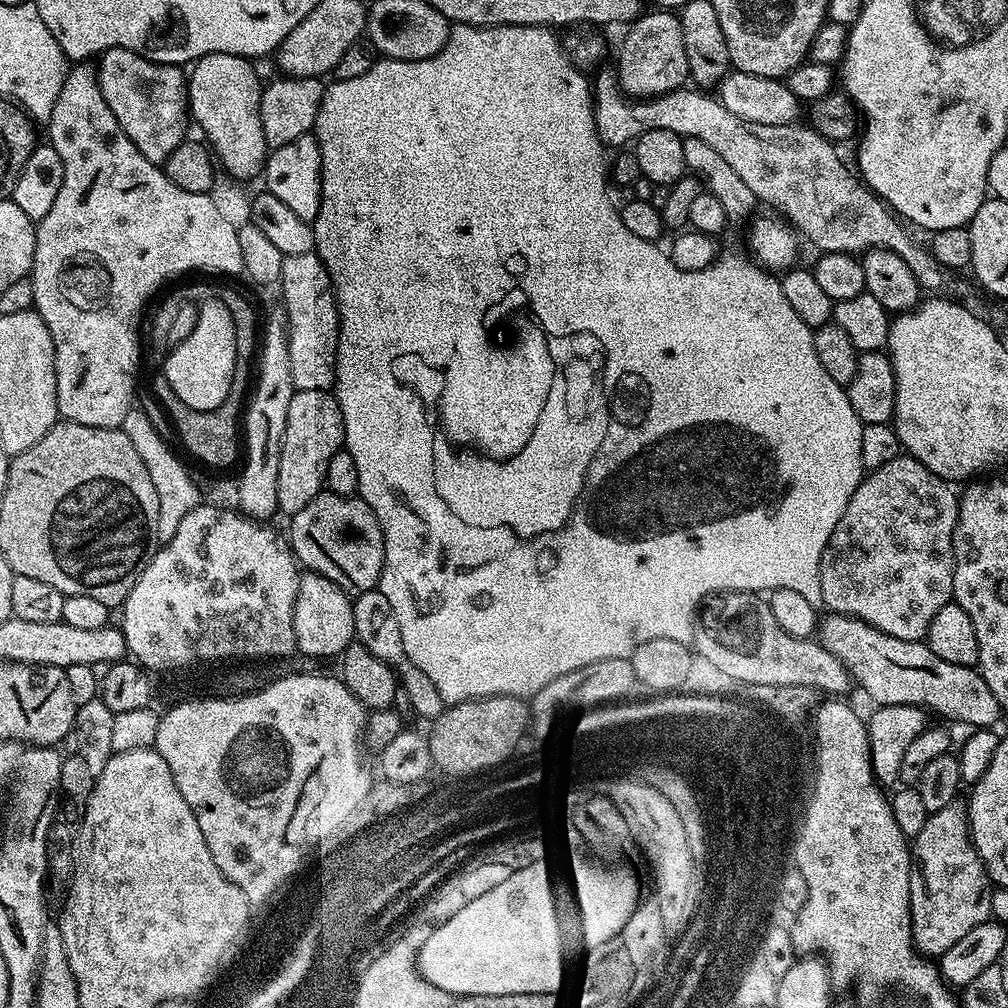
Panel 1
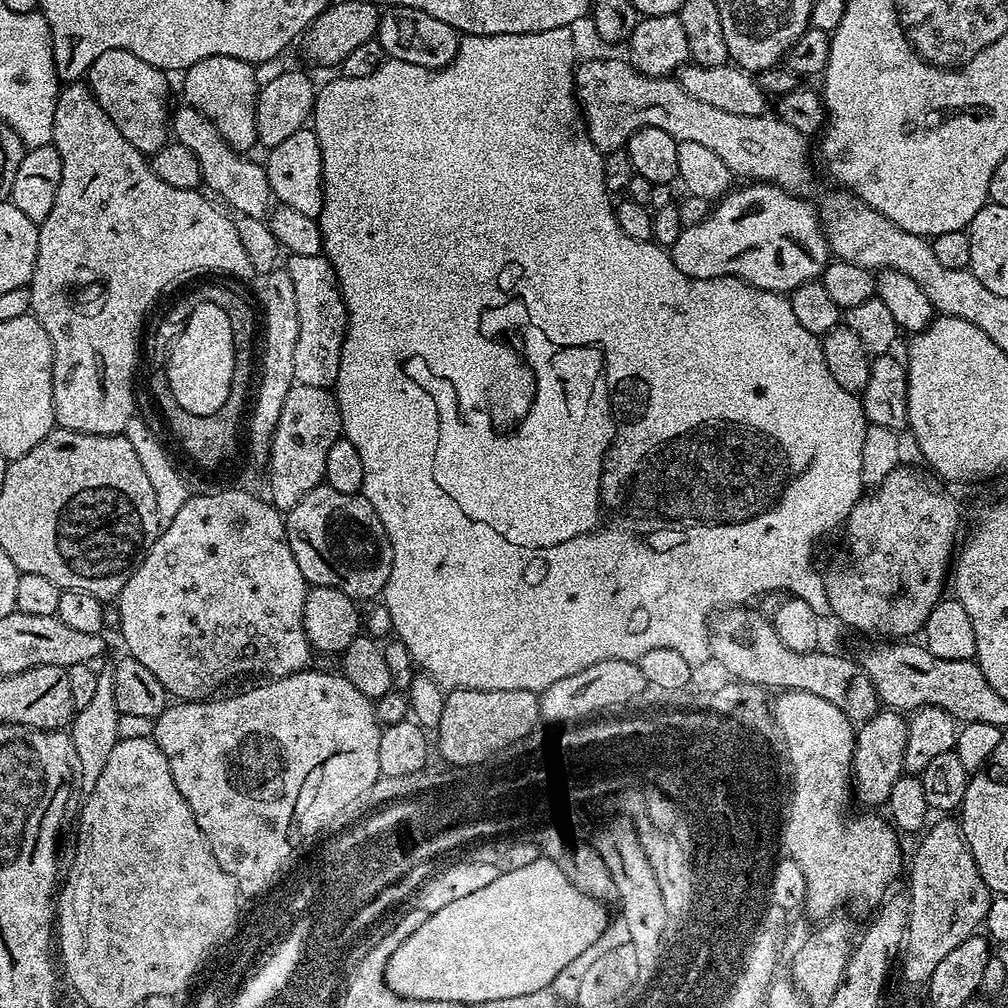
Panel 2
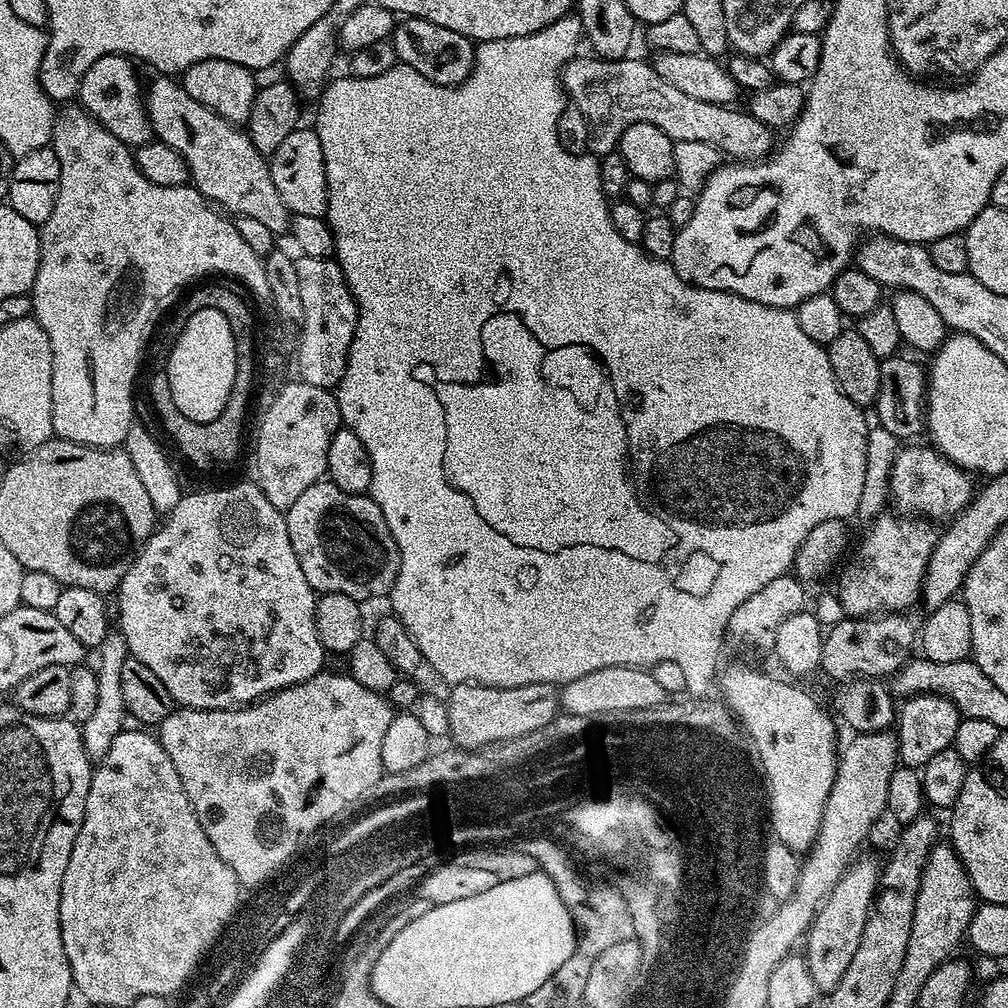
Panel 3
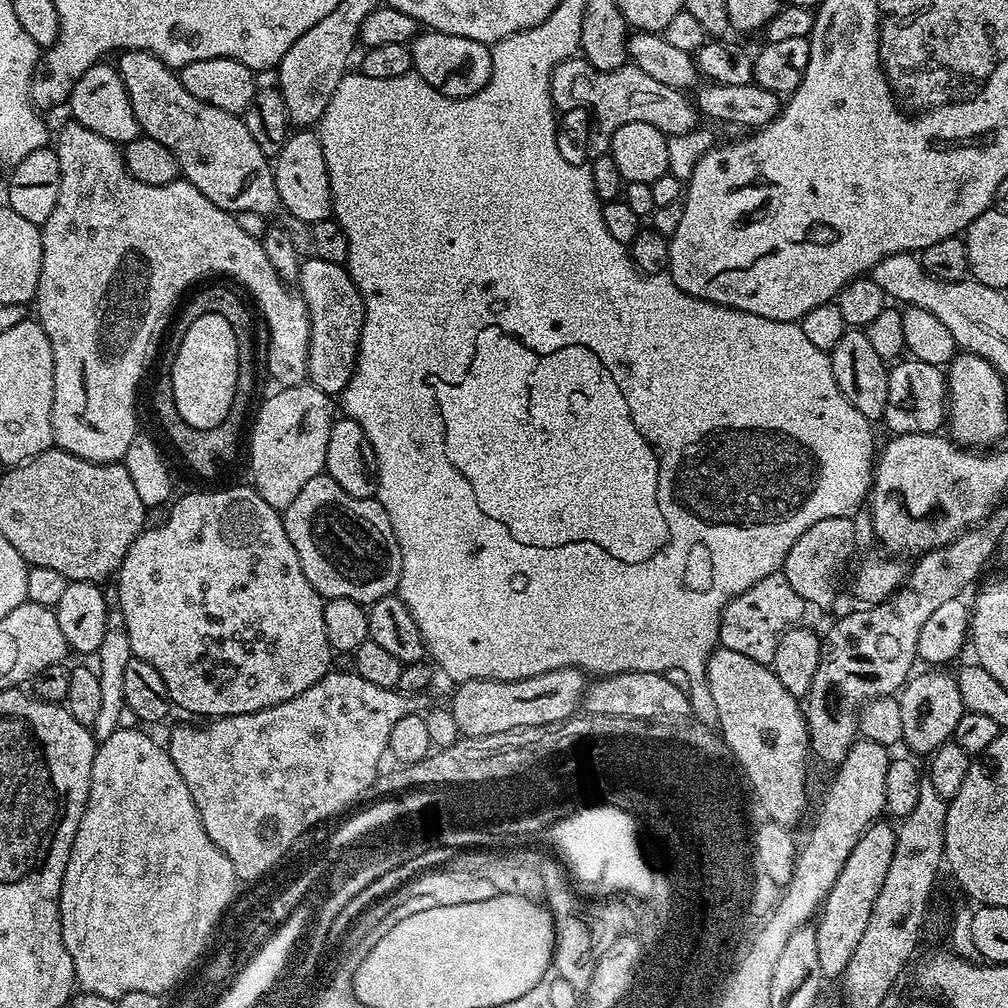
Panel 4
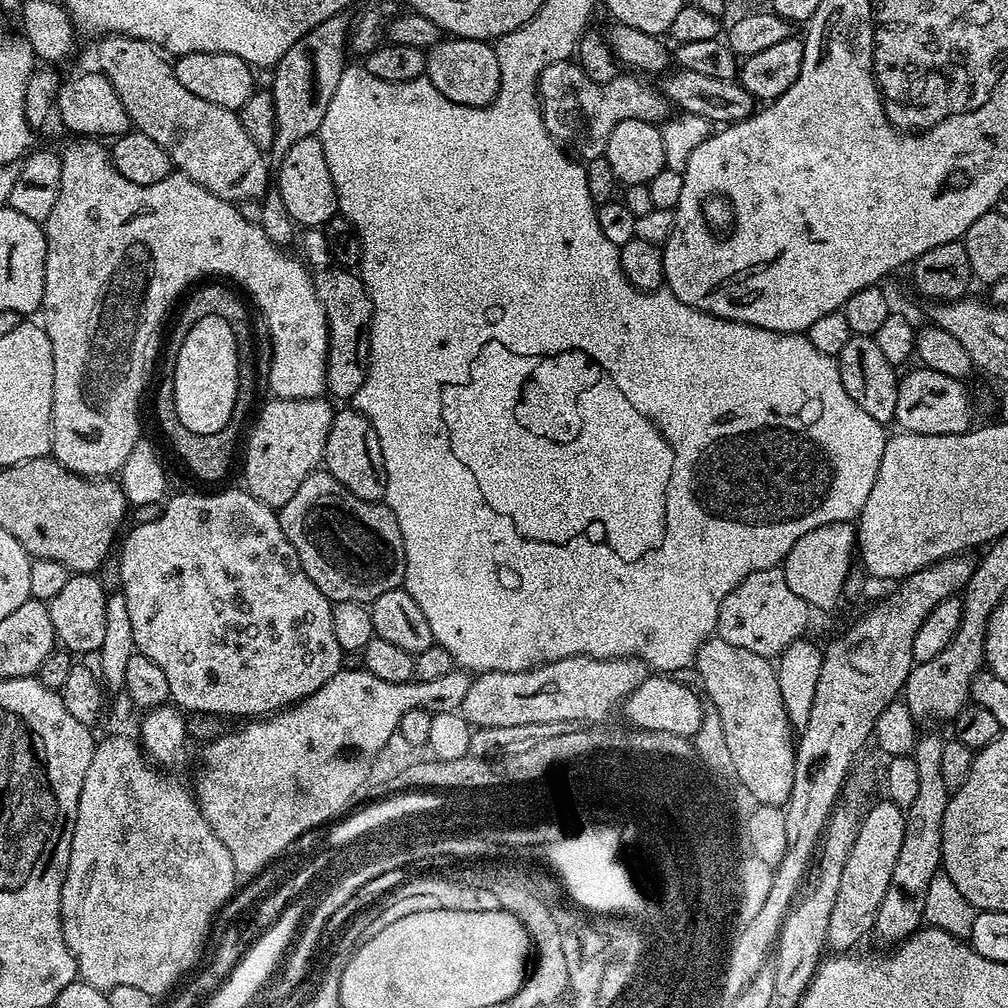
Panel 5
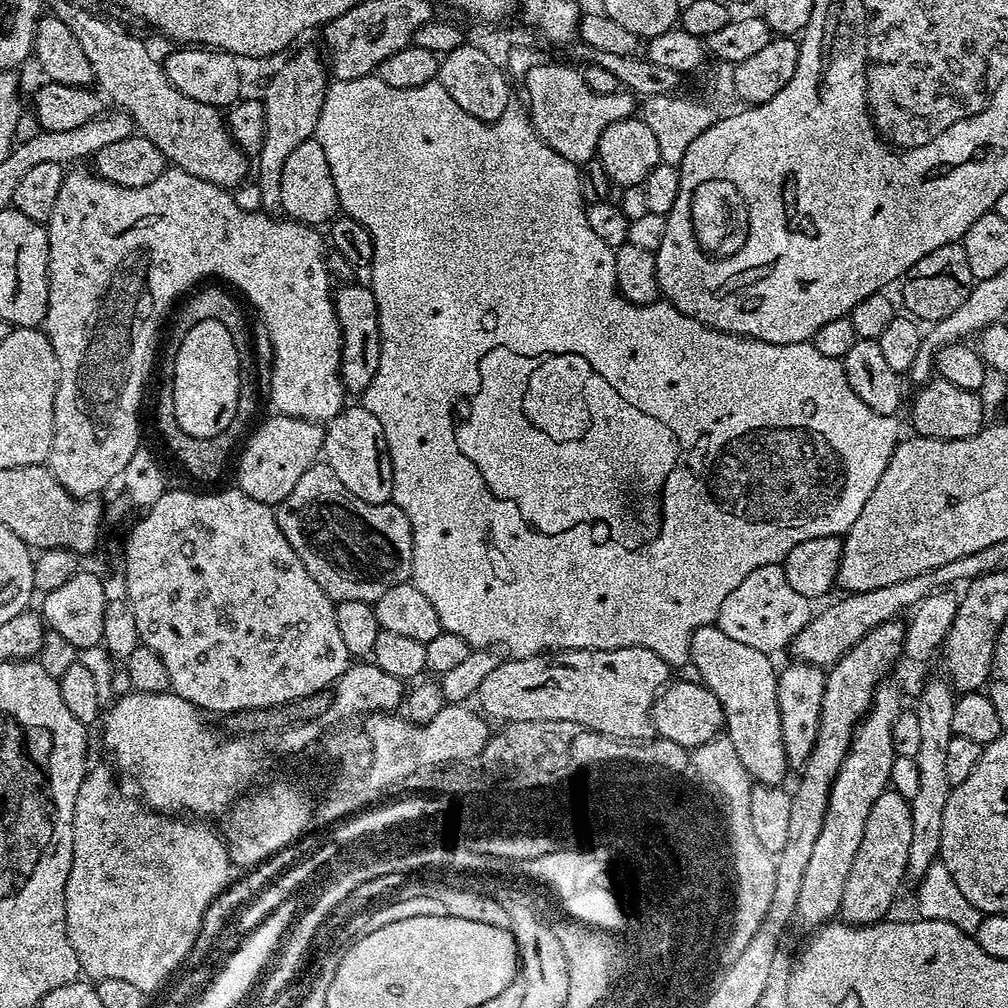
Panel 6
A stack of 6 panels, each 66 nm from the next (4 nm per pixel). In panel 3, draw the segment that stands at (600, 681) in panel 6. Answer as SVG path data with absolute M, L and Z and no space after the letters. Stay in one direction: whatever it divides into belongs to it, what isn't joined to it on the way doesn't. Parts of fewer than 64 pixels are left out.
M457 684L446 696L448 706L448 736L451 743L458 748L485 748L487 744L501 744L503 740L513 740L519 736L530 734L534 730L542 730L558 715L560 698L557 689L551 684L531 684L530 686L514 686L513 688L491 688L485 684Z

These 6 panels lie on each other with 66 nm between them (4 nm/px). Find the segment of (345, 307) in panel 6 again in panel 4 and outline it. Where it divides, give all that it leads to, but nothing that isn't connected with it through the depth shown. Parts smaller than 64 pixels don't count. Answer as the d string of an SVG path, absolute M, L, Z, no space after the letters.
M308 258L301 263L298 292L304 297L310 322L307 379L327 396L339 397L356 369L364 325L364 299L345 265L319 258Z

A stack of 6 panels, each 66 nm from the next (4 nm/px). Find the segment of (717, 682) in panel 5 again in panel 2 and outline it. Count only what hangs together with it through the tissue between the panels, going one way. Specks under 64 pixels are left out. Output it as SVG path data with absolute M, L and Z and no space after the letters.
M781 691L778 698L775 697L771 701L773 716L776 719L778 730L782 730L783 738L786 740L786 751L792 752L792 764L794 766L794 782L796 783L796 793L794 794L794 803L792 804L792 820L788 820L786 826L786 845L791 856L791 860L798 862L798 866L802 866L802 874L806 878L806 912L812 916L820 916L819 918L828 918L839 910L843 904L849 904L852 908L869 908L875 910L880 907L880 901L889 895L892 883L900 876L900 867L905 867L906 854L900 849L901 837L898 835L897 829L883 815L875 816L875 811L864 810L861 816L847 816L844 813L844 803L847 802L848 796L850 800L850 781L852 778L852 755L856 749L856 734L854 731L853 721L846 718L846 714L834 706L834 702L826 702L826 698L818 698L818 694L810 694L809 692L789 692Z

